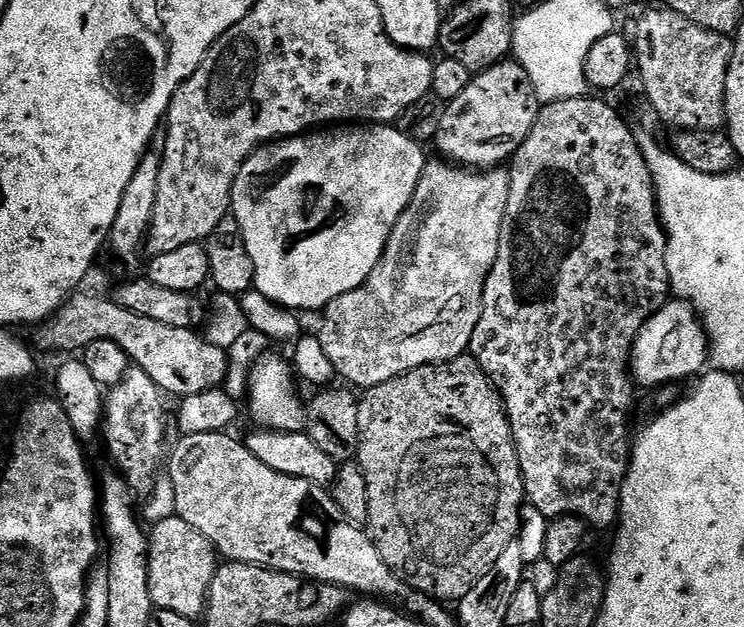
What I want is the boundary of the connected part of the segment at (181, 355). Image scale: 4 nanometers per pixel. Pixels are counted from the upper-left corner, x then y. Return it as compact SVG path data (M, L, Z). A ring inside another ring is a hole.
M84 291L73 292L50 319L35 325L33 332L36 333L33 334L31 343L37 353L80 354L83 353L86 346L90 346L90 342L109 340L116 343L117 346L122 346L122 350L126 350L129 361L135 367L150 374L150 378L160 388L161 393L168 395L169 392L170 395L176 396L175 398L183 398L190 394L202 394L206 390L221 387L225 383L223 380L228 376L229 353L225 349L214 346L199 331L165 326L162 322L154 322L154 318L142 318L142 314L134 314L134 310L126 310L122 306L118 306L115 299L108 297L107 300L104 296L95 296L92 292Z

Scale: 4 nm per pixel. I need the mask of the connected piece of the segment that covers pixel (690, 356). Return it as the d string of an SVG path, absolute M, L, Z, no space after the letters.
M672 298L646 321L632 343L630 375L639 387L641 384L644 388L655 390L676 382L672 380L684 380L687 376L703 373L709 360L708 335L700 325L699 316L693 312L691 304Z

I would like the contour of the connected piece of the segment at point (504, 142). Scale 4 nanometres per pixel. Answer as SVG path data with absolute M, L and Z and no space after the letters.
M509 58L490 66L484 72L473 75L470 86L458 94L458 98L447 101L442 114L442 126L438 130L434 147L441 157L447 158L457 166L473 170L491 170L507 165L519 152L522 142L530 134L536 117L540 114L541 101L536 98L536 88L530 82L530 74L515 59Z

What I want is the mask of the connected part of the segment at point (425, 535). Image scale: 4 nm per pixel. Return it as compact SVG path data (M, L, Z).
M463 354L450 362L418 366L398 378L390 378L390 382L382 382L378 386L367 389L359 397L358 434L360 449L356 451L356 459L362 466L362 474L366 474L366 492L369 495L369 518L366 531L371 536L378 554L382 554L382 562L390 566L413 592L431 596L437 602L459 602L463 596L498 562L502 550L510 546L520 534L520 514L524 511L526 497L524 495L524 479L518 462L516 439L504 409L504 399L496 393L492 380L482 370L475 356Z

